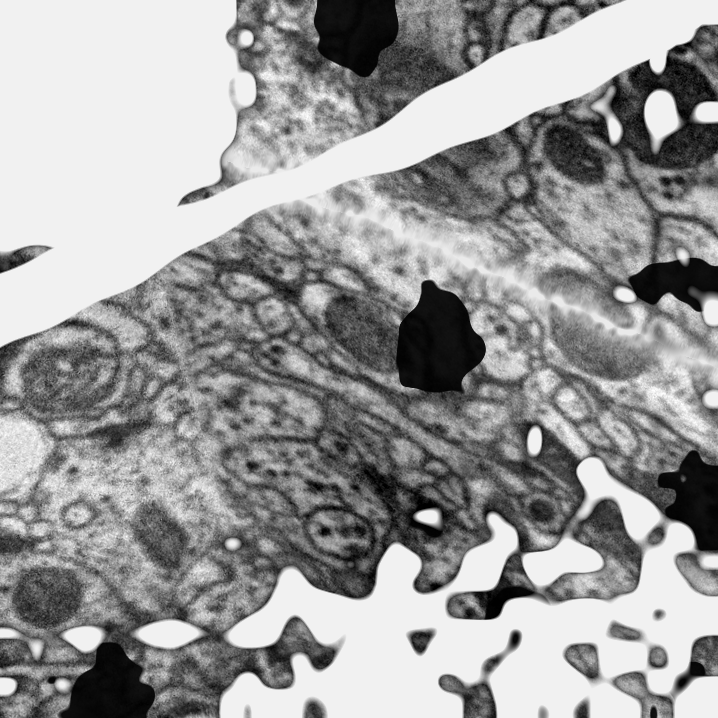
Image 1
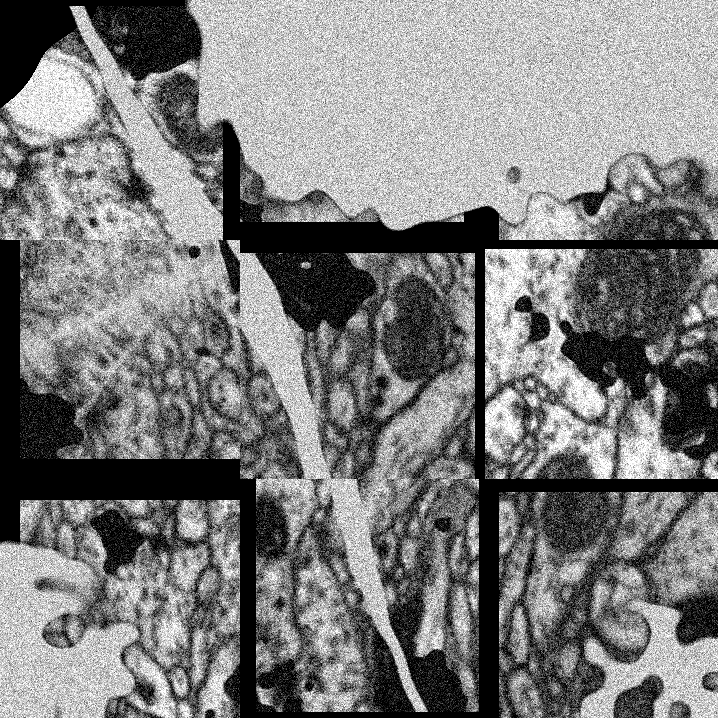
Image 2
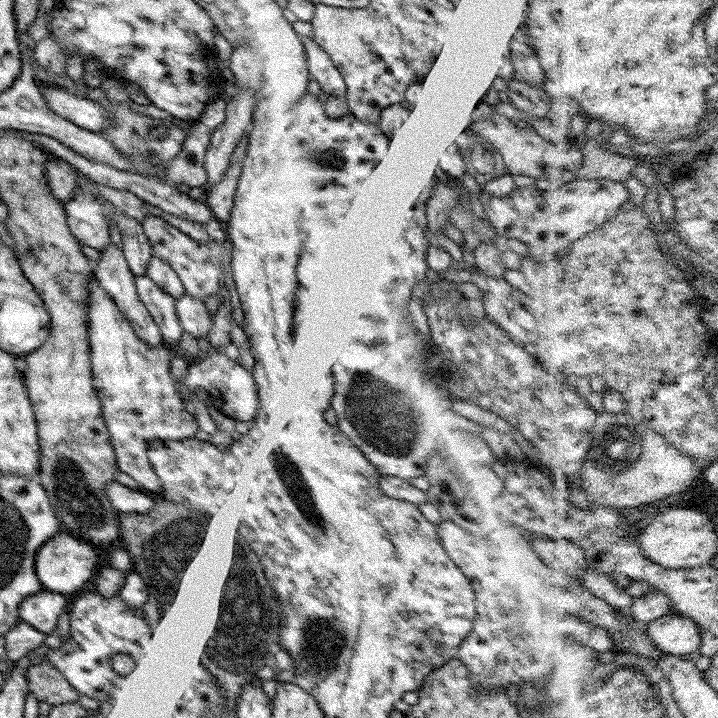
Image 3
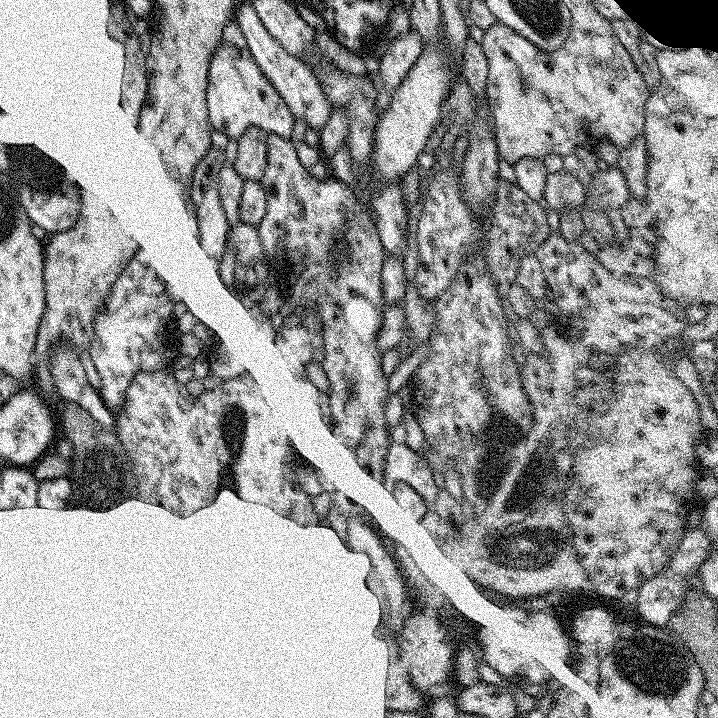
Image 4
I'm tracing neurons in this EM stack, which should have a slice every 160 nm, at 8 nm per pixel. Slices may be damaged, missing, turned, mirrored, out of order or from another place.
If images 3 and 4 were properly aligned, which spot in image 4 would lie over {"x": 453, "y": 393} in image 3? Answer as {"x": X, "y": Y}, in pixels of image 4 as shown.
{"x": 423, "y": 417}

